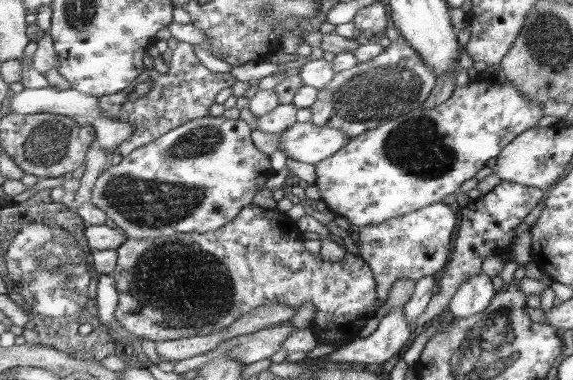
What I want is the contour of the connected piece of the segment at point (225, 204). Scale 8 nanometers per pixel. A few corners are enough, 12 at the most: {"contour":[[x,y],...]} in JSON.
{"contour":[[241,119],[135,149],[90,202],[127,238],[207,233],[273,174]]}

